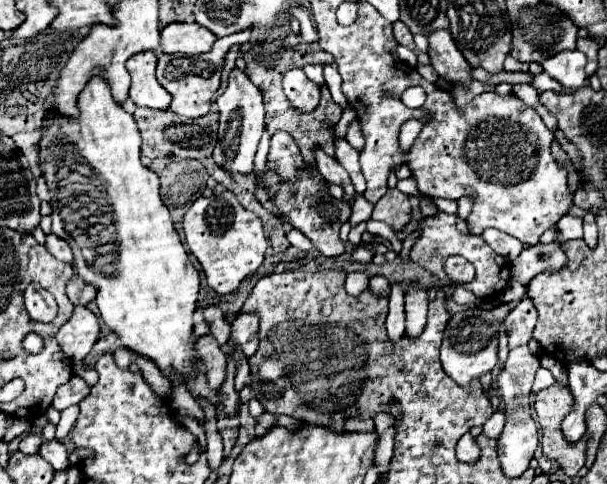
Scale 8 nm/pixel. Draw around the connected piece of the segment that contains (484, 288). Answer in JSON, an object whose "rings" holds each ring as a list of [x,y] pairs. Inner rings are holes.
{"rings":[[[439,212],[437,216],[433,218],[427,218],[427,220],[421,220],[419,224],[419,230],[421,230],[421,238],[413,244],[411,248],[411,260],[415,264],[421,264],[425,266],[427,270],[431,270],[435,276],[439,278],[445,278],[445,270],[443,270],[443,264],[445,264],[445,258],[447,256],[463,256],[467,262],[471,262],[475,266],[475,278],[473,282],[469,284],[469,288],[481,296],[481,298],[489,298],[489,296],[495,296],[499,294],[509,278],[511,278],[511,266],[509,266],[509,260],[505,260],[503,256],[499,256],[497,252],[491,250],[491,246],[483,240],[483,238],[477,238],[477,236],[471,236],[471,234],[463,234],[457,230],[457,218],[455,214],[445,214],[445,212]]]}

